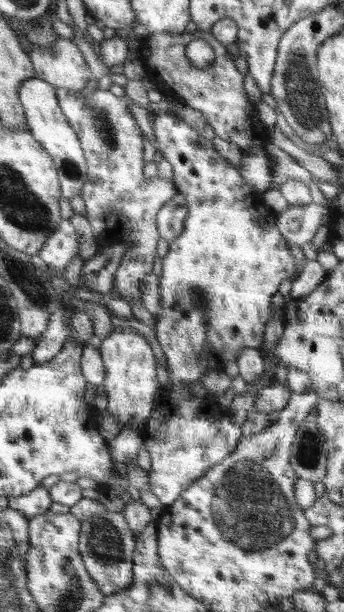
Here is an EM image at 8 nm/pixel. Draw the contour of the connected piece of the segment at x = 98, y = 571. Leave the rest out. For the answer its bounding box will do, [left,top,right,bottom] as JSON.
[78,508,135,595]

